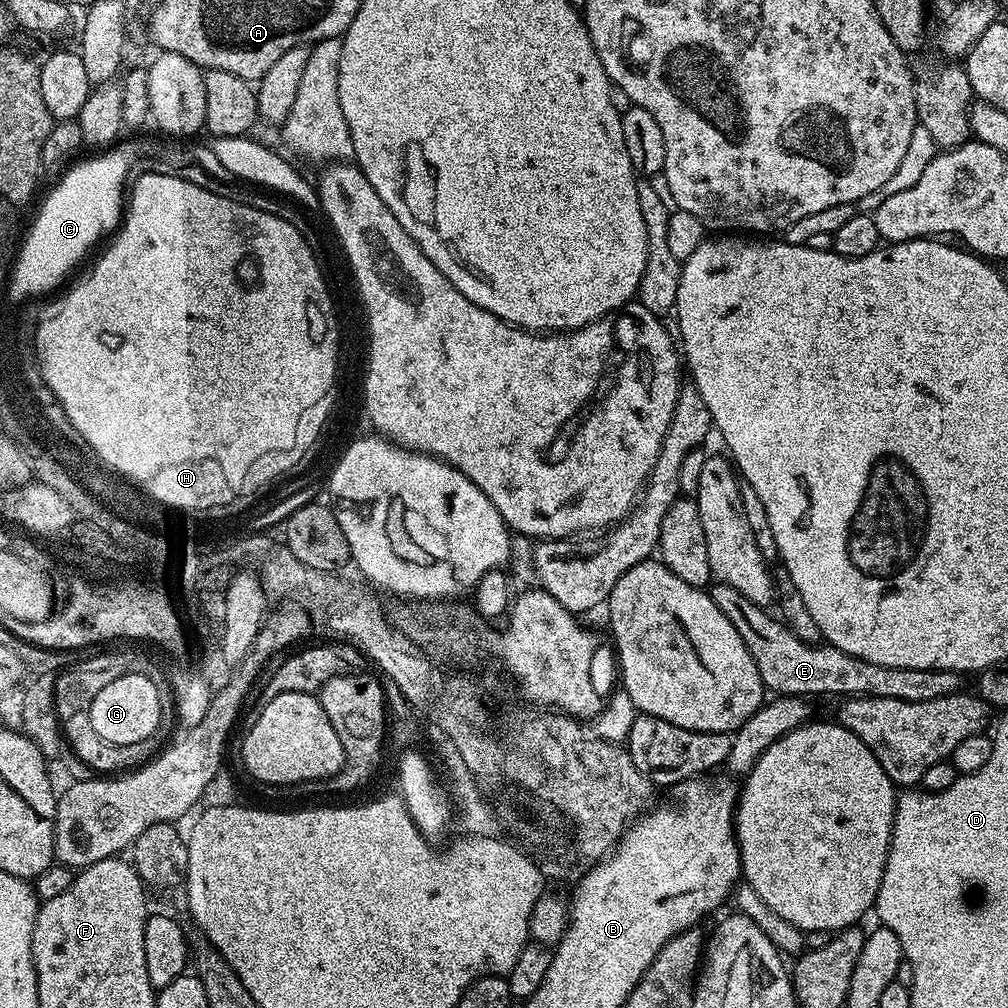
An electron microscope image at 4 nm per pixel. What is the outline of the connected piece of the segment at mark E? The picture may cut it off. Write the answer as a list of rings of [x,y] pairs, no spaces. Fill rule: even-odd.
[[[722,583],[711,589],[712,601],[730,618],[734,630],[746,642],[746,650],[750,650],[750,658],[754,658],[754,666],[758,666],[758,674],[762,674],[762,682],[769,693],[782,696],[836,696],[835,698],[851,698],[853,696],[873,696],[874,698],[898,698],[902,702],[930,702],[934,698],[951,696],[961,691],[961,673],[950,670],[910,670],[894,666],[878,666],[878,662],[866,662],[862,658],[854,658],[854,654],[846,654],[842,650],[825,646],[823,643],[807,644],[802,642],[784,621],[768,613],[767,607],[750,602],[738,590]]]

